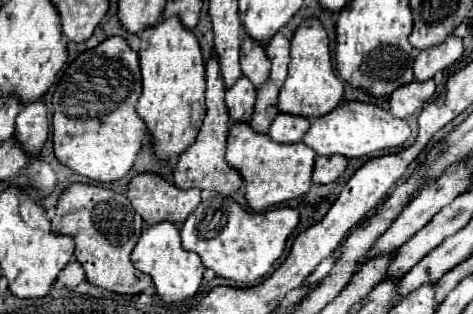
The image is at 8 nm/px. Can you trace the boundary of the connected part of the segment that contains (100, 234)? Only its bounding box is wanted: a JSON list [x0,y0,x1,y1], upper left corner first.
[52,184,152,294]

